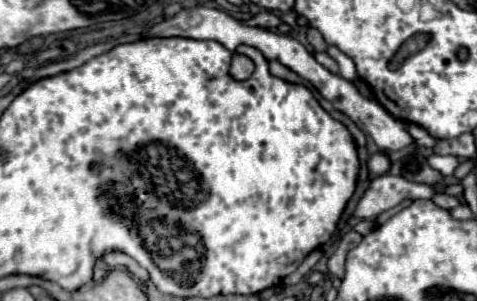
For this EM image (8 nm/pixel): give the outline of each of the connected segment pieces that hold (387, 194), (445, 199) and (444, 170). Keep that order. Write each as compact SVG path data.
M384 174L370 182L368 190L360 198L354 216L358 220L374 220L380 212L394 208L402 200L418 200L418 198L432 198L436 194L434 186L428 184L416 184L410 180L404 180L402 176Z
M437 193L433 198L433 202L436 202L440 208L446 208L446 210L452 210L456 208L460 202L456 200L456 197L447 195L445 193Z
M432 154L432 156L428 158L428 164L430 164L432 168L440 170L442 176L452 176L460 162L458 162L456 156L438 156L438 154Z

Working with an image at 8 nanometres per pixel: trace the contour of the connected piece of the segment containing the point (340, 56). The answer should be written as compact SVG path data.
M330 46L330 48L328 48L328 54L338 62L338 66L340 66L340 76L342 76L342 78L346 78L346 80L350 80L350 82L358 82L358 80L360 80L358 72L356 72L356 64L354 64L344 52L340 52L336 46Z

